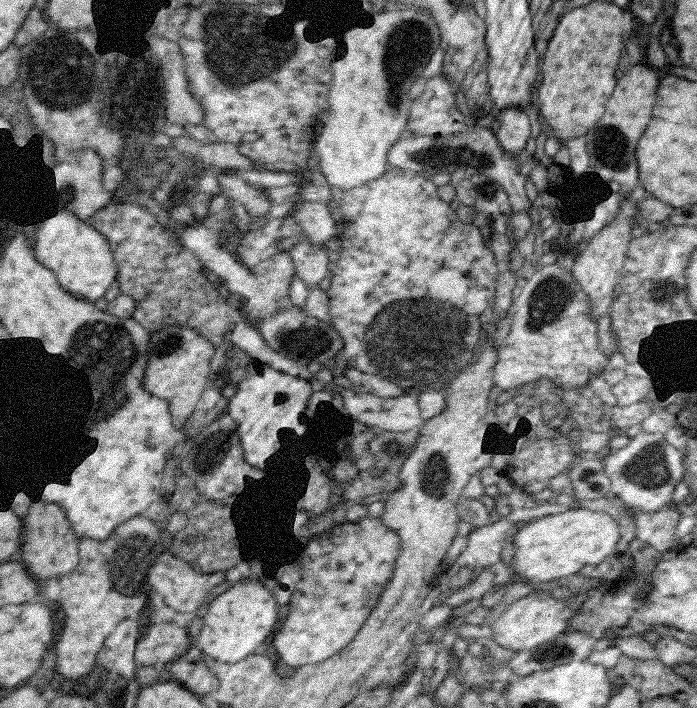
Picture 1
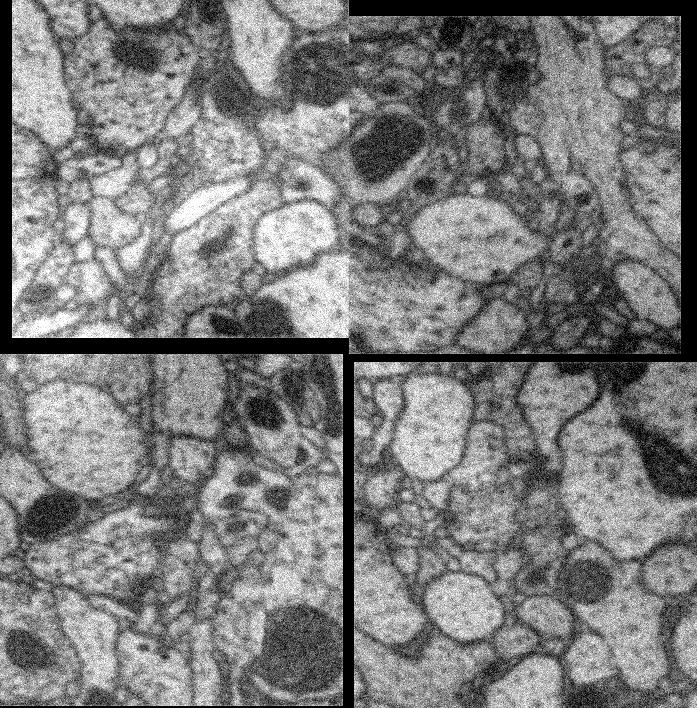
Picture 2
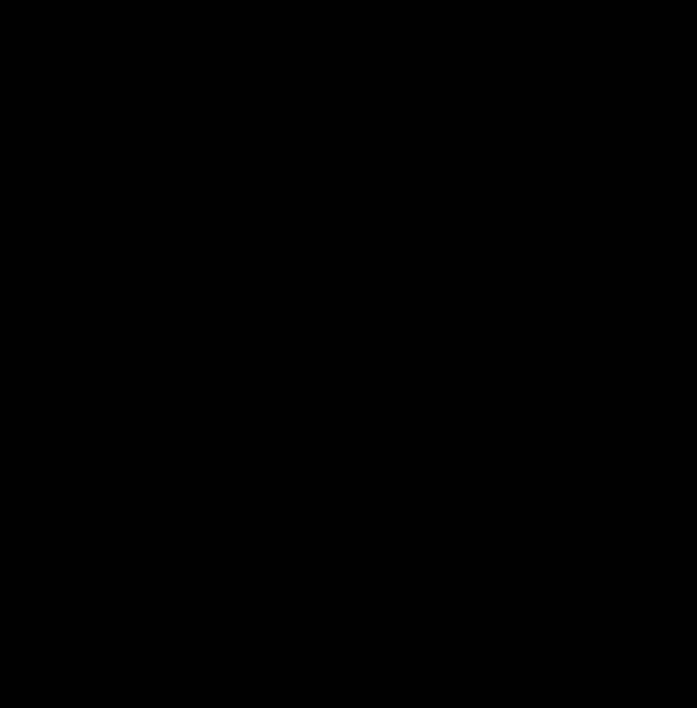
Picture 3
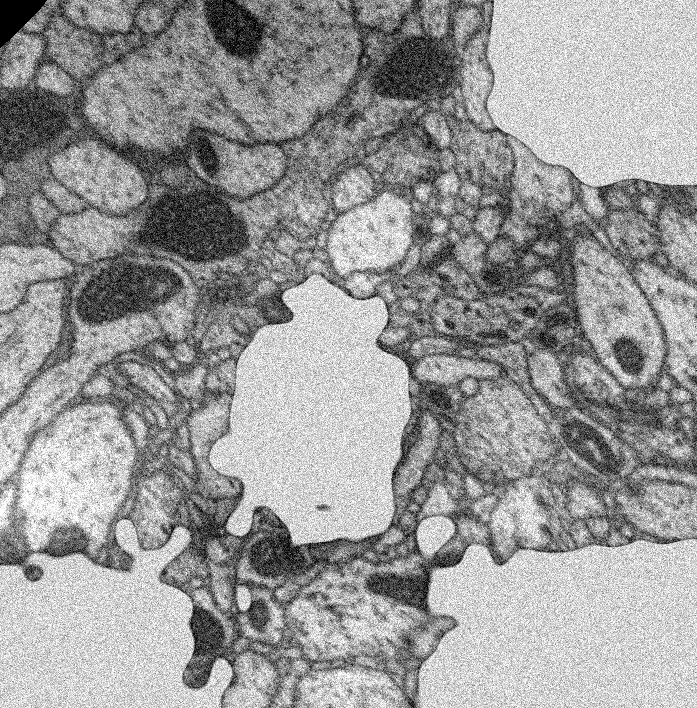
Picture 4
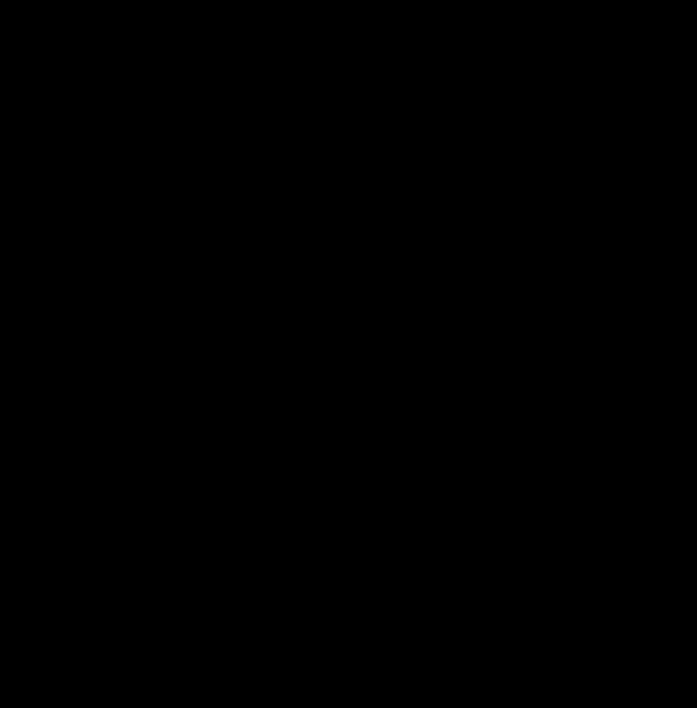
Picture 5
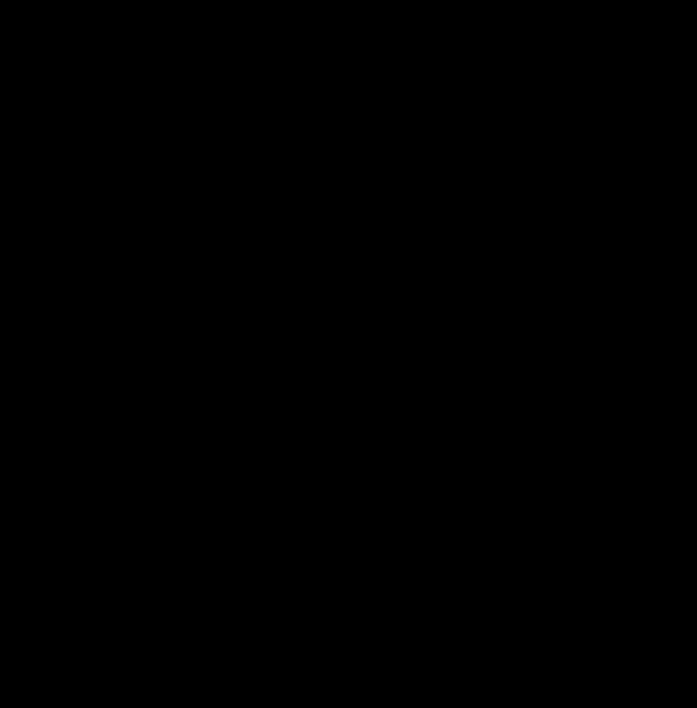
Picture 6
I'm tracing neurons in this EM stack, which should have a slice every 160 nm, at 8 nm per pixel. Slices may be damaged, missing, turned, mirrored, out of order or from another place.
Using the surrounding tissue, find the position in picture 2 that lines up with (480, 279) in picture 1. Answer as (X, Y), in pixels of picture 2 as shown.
(228, 616)

